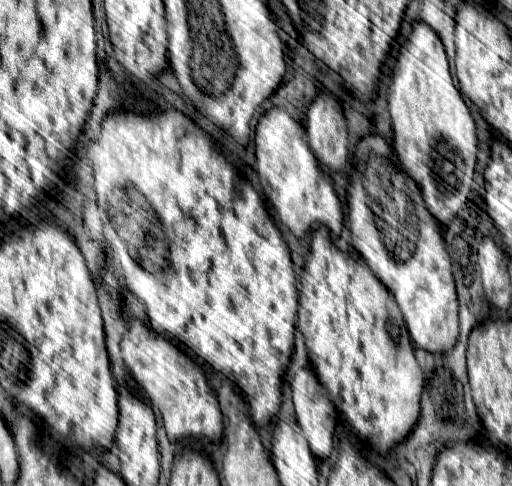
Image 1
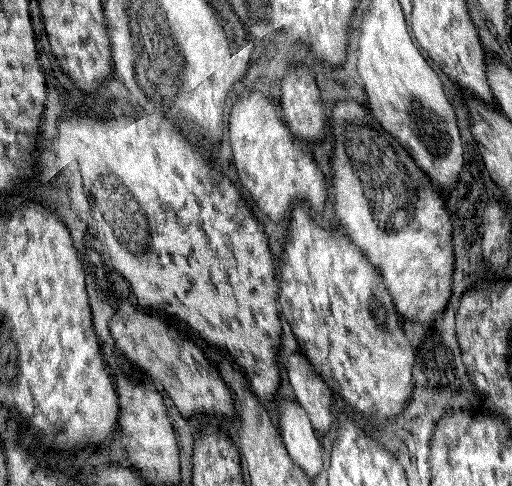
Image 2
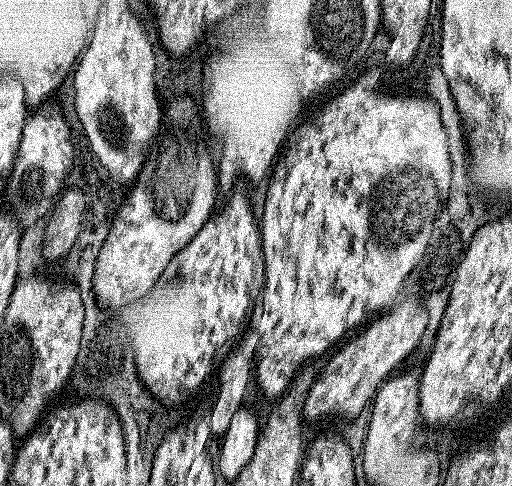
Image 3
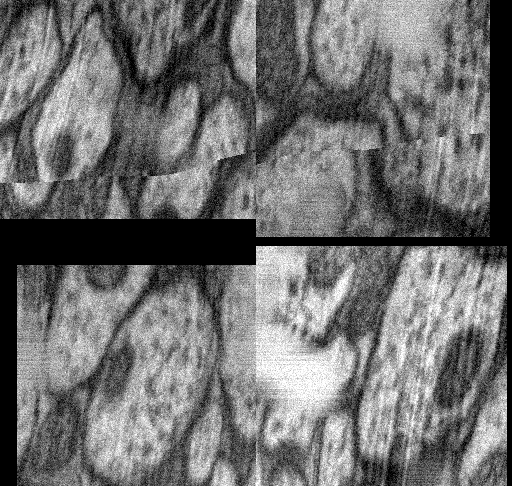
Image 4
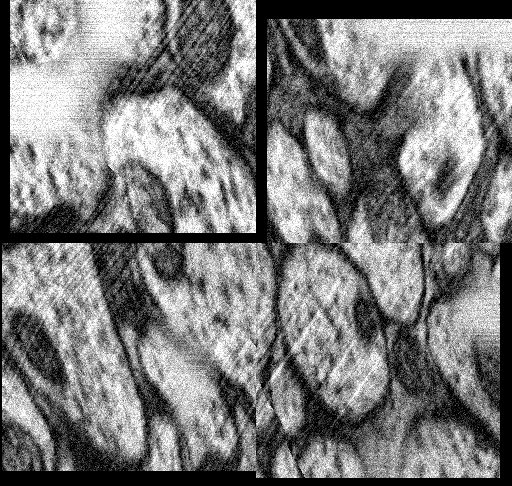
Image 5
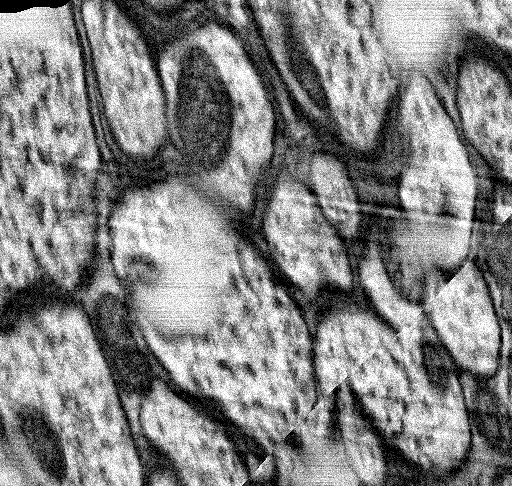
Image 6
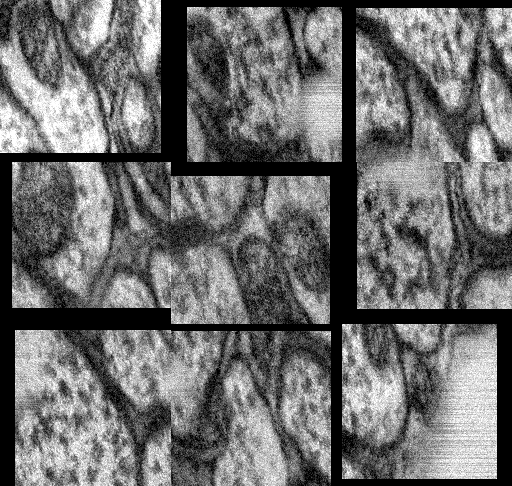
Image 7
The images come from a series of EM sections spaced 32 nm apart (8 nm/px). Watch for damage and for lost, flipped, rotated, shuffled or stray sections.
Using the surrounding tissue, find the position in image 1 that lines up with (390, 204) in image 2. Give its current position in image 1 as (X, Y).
(396, 236)

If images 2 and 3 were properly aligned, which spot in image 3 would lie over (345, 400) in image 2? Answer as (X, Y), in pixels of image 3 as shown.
(207, 377)

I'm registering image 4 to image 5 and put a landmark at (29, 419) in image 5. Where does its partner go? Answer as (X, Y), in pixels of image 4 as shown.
(480, 448)

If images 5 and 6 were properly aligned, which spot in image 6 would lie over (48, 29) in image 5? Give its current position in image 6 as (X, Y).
(64, 127)

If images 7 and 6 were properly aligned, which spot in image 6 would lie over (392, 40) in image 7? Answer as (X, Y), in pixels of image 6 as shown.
(229, 417)

